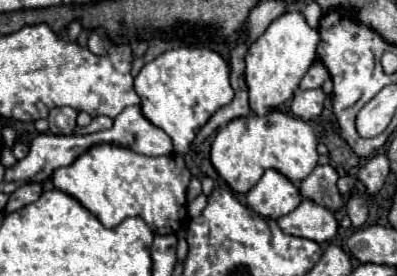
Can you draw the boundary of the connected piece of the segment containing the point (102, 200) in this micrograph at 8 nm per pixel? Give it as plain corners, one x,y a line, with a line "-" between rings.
98,144
88,148
70,166
56,168
52,174
52,182
58,190
76,196
76,200
80,200
80,204
86,206
92,214
96,214
106,228
118,226
124,218
140,216
152,228
154,234
174,234
180,230
182,220
186,216
186,186
190,182
190,170
186,168
184,158
176,152
170,156
148,158
132,152
130,148
114,144

